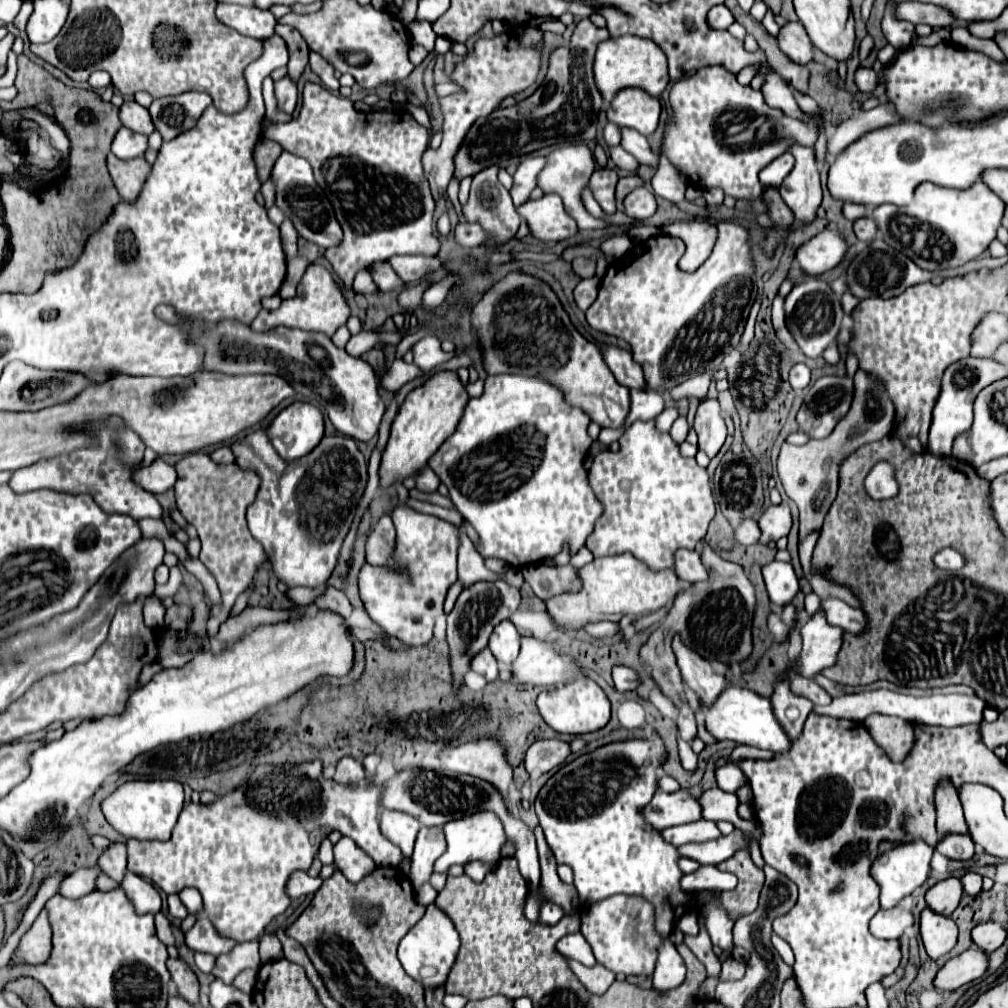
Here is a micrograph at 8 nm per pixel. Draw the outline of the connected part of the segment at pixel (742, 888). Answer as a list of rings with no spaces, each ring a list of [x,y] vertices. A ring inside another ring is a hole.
[[[745,847],[735,851],[727,861],[719,863],[717,869],[737,873],[737,879],[739,879],[733,891],[719,893],[719,903],[727,911],[729,918],[736,921],[742,915],[753,913],[757,909],[757,899],[763,889],[765,875],[751,861],[749,849]]]

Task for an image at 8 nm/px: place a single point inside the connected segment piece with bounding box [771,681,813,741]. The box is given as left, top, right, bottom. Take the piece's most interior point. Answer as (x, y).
(786, 707)

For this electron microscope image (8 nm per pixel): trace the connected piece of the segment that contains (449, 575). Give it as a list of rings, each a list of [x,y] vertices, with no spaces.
[[[401,503],[395,505],[391,519],[397,531],[391,553],[395,567],[363,563],[357,577],[359,595],[371,621],[383,627],[389,637],[409,647],[421,647],[431,641],[437,619],[445,617],[443,603],[449,587],[457,581],[459,527]]]

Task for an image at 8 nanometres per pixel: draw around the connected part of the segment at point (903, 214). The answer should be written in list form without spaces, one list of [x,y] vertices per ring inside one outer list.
[[[925,181],[917,185],[911,205],[875,207],[873,219],[887,245],[915,261],[921,269],[935,271],[945,267],[959,267],[965,261],[979,257],[995,239],[1003,209],[1005,203],[981,181],[969,189],[947,189]]]

